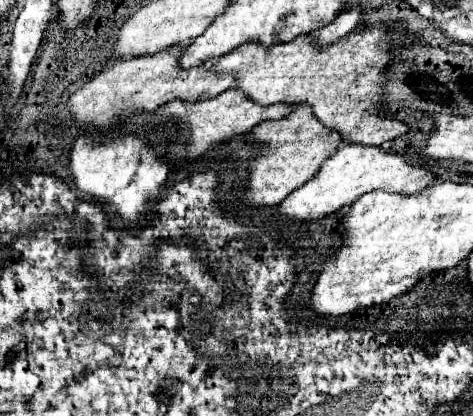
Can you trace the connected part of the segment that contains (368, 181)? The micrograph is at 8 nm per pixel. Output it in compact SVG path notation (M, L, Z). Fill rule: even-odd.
M342 143L338 147L338 151L322 163L320 171L308 183L304 183L300 189L292 191L278 205L278 211L292 221L318 221L318 219L350 205L352 201L356 201L356 197L360 197L368 191L382 189L386 193L414 195L416 191L428 187L432 181L434 181L434 175L428 173L424 167L408 165L398 155L388 153L380 147Z

